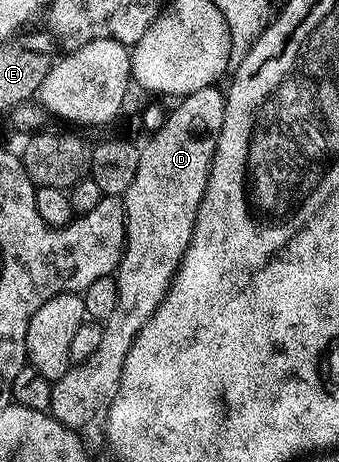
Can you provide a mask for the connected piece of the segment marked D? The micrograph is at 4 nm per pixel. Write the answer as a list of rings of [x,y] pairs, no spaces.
[[[215,86],[196,90],[182,97],[176,103],[179,105],[164,115],[163,124],[150,133],[151,141],[142,145],[133,186],[129,186],[129,190],[121,198],[127,238],[123,241],[123,256],[119,260],[119,267],[113,273],[117,282],[117,310],[113,310],[113,318],[103,324],[103,341],[97,354],[93,354],[93,358],[85,364],[72,366],[51,385],[49,411],[66,428],[83,430],[99,411],[104,411],[103,403],[106,400],[111,402],[118,397],[121,374],[125,370],[125,358],[129,358],[129,350],[135,339],[150,322],[151,316],[159,309],[167,291],[171,289],[171,282],[179,271],[179,263],[182,262],[185,250],[193,238],[197,210],[203,201],[205,186],[213,166],[213,156],[217,150],[217,138],[221,138],[221,122],[225,122],[226,101],[226,95]]]

